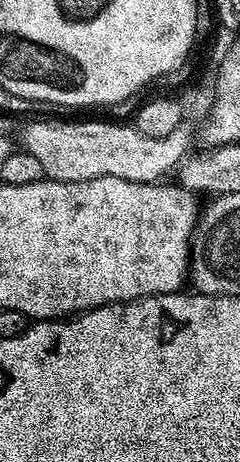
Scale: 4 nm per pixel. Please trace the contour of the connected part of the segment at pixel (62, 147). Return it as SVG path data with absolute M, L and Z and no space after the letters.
M33 118L30 119L30 124L26 126L21 132L21 140L23 143L24 151L30 152L43 162L43 170L46 177L51 180L62 180L63 182L83 182L91 178L103 178L104 176L111 176L113 178L127 178L133 182L147 182L148 184L155 184L166 179L165 176L169 171L176 169L190 155L193 140L195 144L195 128L189 125L189 122L181 123L177 129L172 131L171 134L164 135L163 138L151 138L146 134L141 133L132 123L126 122L124 124L112 124L111 122L75 122L74 120L51 120L48 118Z

